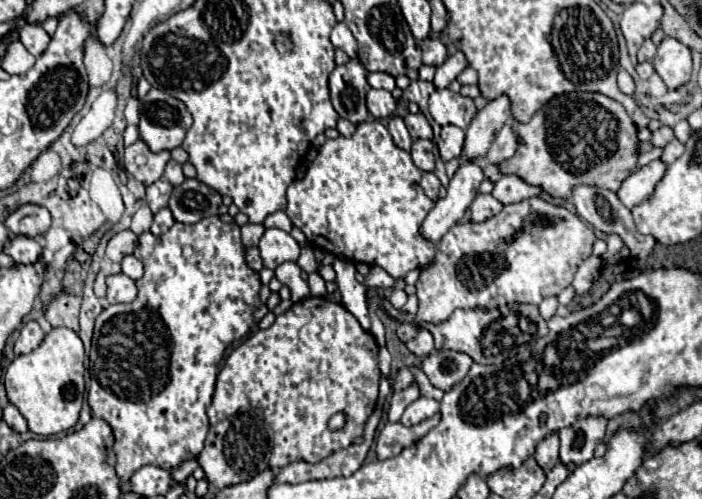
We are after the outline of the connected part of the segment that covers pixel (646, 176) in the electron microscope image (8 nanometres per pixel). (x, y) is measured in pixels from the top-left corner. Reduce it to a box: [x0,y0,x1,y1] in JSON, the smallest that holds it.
[617,158,667,208]

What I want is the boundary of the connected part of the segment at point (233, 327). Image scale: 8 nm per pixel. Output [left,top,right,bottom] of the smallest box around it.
[89,216,261,480]

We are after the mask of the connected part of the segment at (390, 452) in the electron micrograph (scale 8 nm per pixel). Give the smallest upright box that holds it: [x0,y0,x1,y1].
[377,414,441,460]

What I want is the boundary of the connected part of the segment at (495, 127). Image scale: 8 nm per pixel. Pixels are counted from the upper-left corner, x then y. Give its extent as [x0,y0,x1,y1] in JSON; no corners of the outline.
[463,94,511,160]

